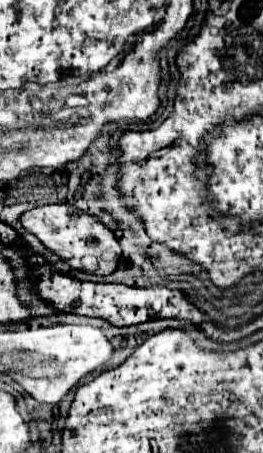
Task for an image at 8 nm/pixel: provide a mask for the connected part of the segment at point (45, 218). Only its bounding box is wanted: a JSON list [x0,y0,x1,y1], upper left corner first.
[20,204,122,276]

